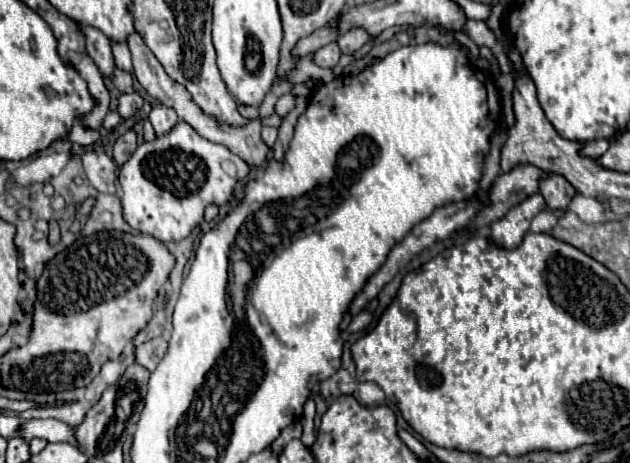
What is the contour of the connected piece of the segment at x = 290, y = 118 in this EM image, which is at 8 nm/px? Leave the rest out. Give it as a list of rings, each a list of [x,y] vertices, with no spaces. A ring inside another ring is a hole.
[[[297,97],[297,107],[295,107],[291,113],[285,115],[285,119],[283,119],[281,127],[279,127],[277,143],[273,145],[273,159],[275,159],[275,161],[283,161],[283,155],[289,151],[297,117],[305,111],[305,107],[307,107],[307,99],[305,99],[305,97]]]

